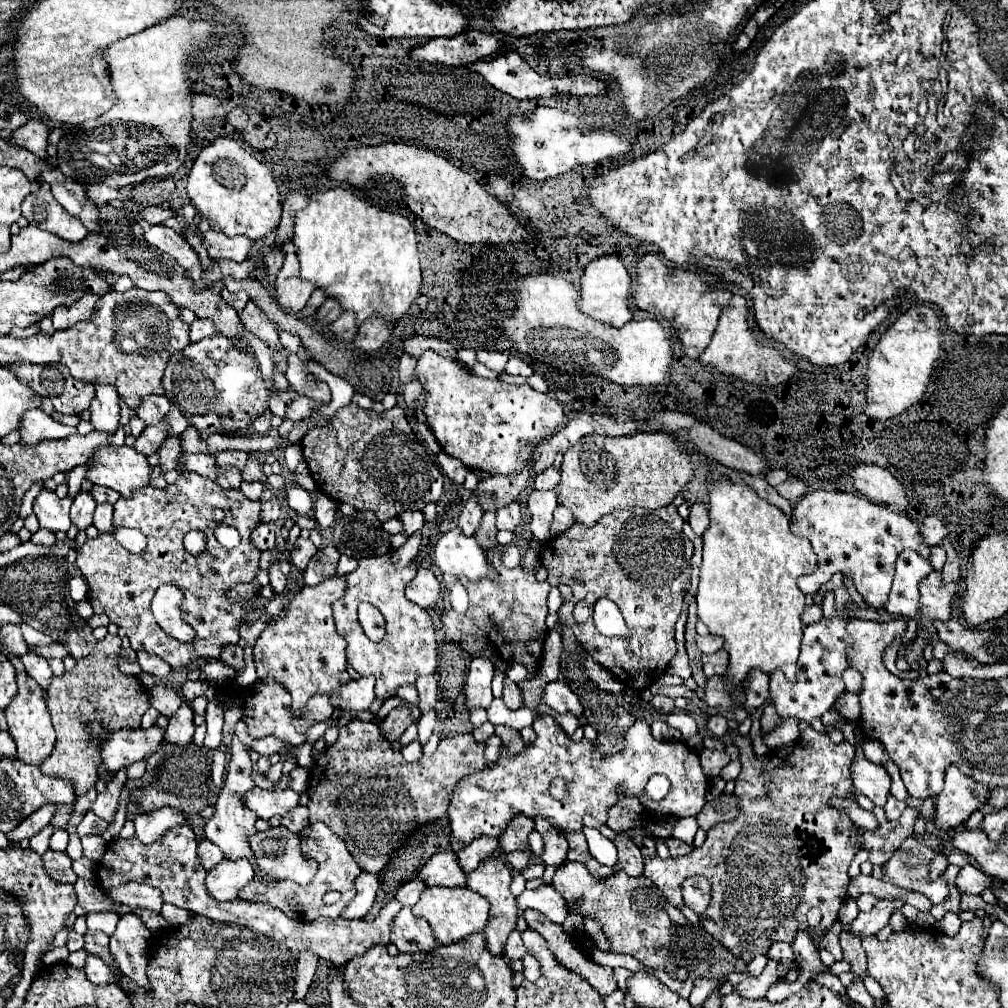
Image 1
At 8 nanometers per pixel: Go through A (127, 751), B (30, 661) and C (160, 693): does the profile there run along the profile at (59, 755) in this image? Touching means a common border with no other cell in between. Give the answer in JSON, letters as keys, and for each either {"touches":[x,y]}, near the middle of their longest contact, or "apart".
{"A":{"touches":[98,748]},"B":{"touches":[50,683]},"C":{"touches":[148,698]}}

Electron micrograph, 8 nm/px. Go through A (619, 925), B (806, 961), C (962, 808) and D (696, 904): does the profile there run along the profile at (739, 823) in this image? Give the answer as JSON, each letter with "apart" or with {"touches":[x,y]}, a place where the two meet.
{"A":{"touches":[655,885]},"B":{"touches":[802,930]},"C":"apart","D":{"touches":[711,890]}}

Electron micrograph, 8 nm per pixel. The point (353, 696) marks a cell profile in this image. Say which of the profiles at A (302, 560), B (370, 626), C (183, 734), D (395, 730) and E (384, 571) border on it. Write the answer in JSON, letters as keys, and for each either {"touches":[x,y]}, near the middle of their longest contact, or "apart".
{"A":"apart","B":"apart","C":"apart","D":"apart","E":{"touches":[375,683]}}

